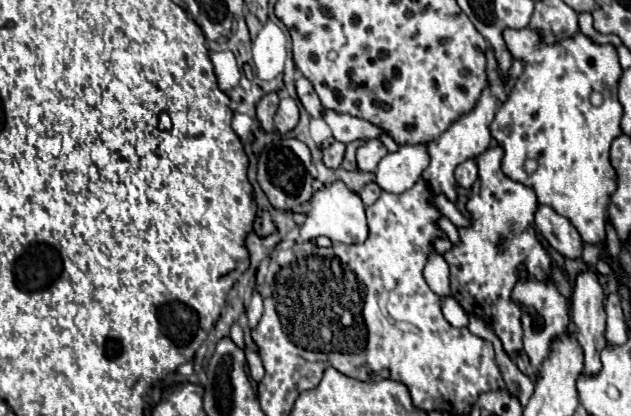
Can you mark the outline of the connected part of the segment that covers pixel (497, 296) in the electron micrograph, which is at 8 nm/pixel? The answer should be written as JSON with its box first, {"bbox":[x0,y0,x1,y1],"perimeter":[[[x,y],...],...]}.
{"bbox":[444,146,550,358],"perimeter":[[[500,146],[488,148],[476,158],[480,192],[472,192],[466,208],[472,214],[470,228],[460,228],[460,244],[446,252],[444,260],[450,266],[452,296],[462,304],[468,314],[480,316],[502,340],[506,354],[512,358],[522,350],[522,328],[520,328],[520,306],[510,300],[512,288],[516,284],[516,266],[526,262],[528,276],[536,280],[550,278],[550,256],[536,236],[526,236],[534,232],[534,212],[538,200],[532,188],[504,176],[500,160],[504,150]]]}

